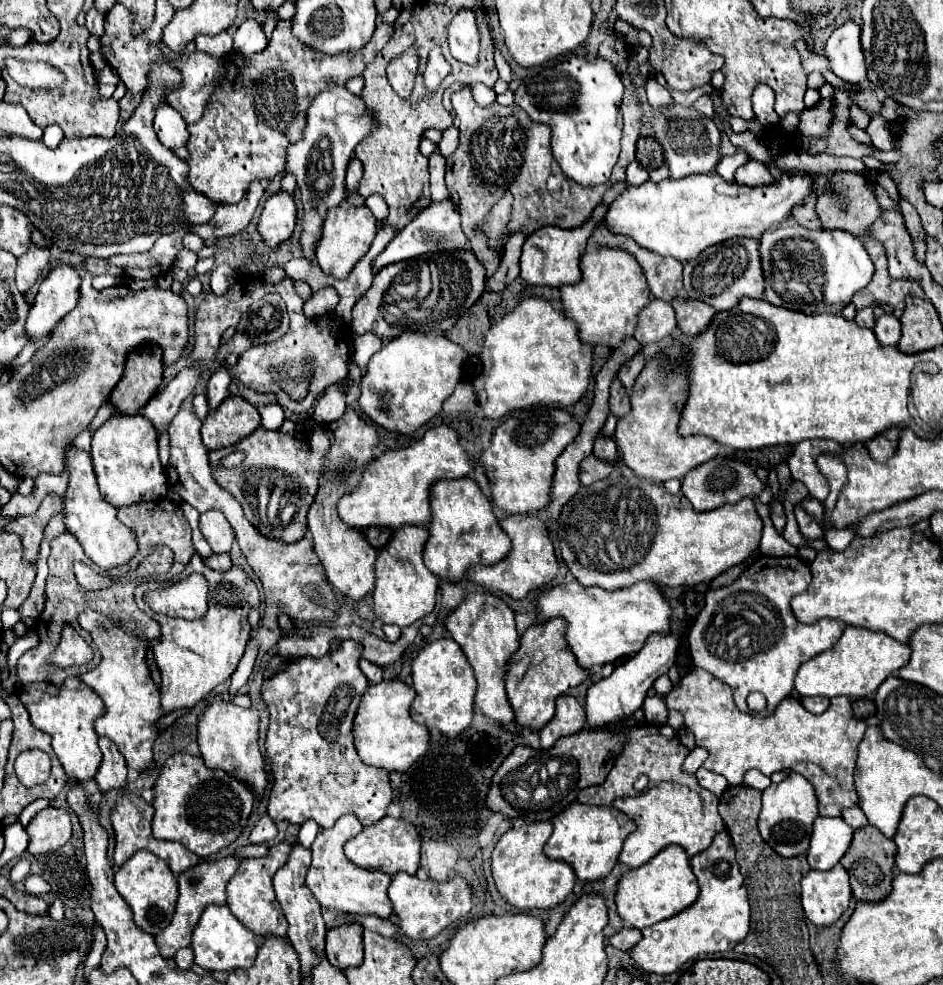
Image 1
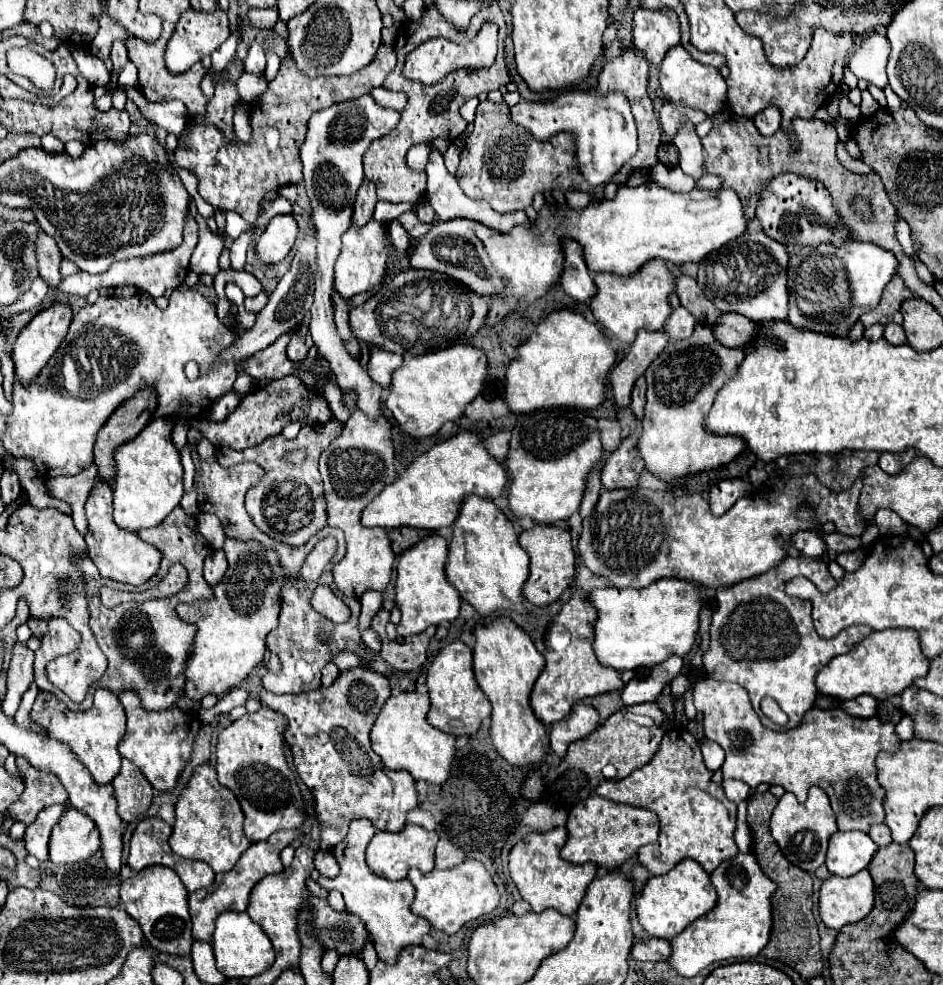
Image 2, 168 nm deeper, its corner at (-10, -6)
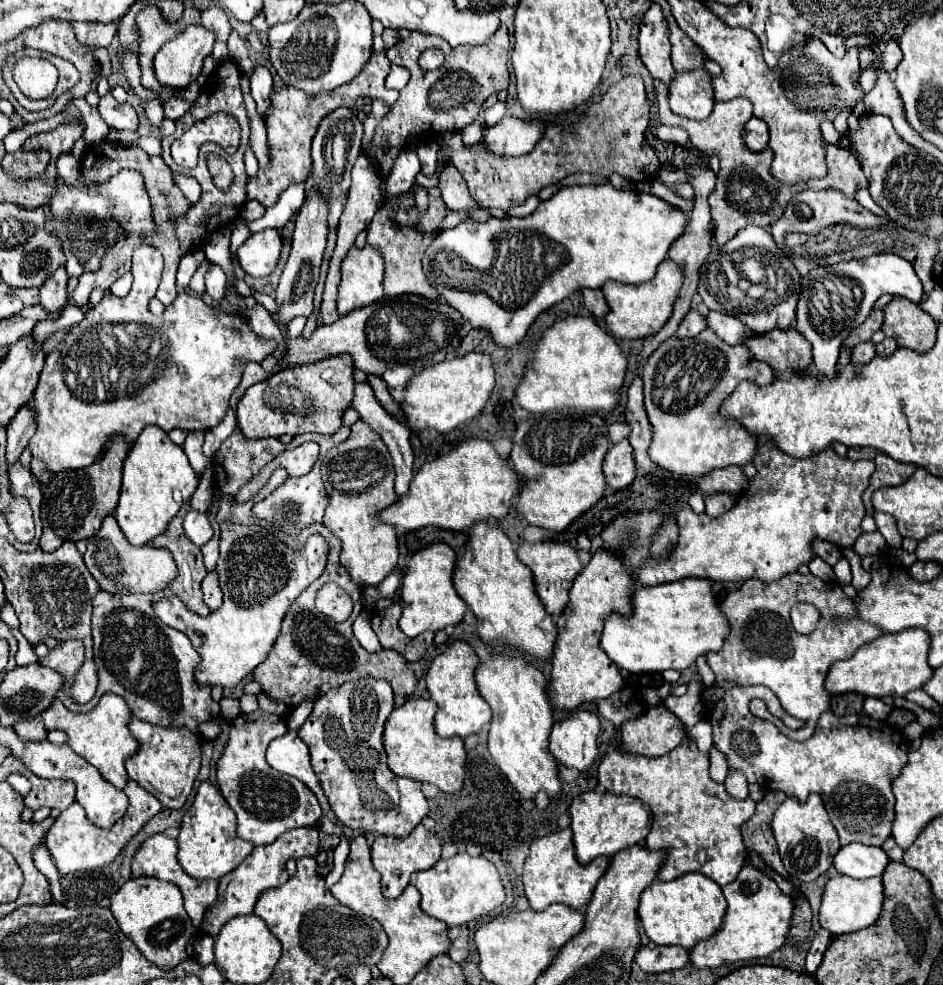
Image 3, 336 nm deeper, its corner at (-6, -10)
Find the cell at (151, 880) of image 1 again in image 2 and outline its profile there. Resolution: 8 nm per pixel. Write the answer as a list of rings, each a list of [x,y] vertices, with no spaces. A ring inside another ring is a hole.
[[[149,866],[147,870],[135,872],[127,878],[119,888],[119,898],[125,912],[139,922],[147,942],[157,952],[165,952],[171,956],[189,956],[191,954],[191,918],[187,898],[189,892],[185,890],[179,876],[165,866]]]

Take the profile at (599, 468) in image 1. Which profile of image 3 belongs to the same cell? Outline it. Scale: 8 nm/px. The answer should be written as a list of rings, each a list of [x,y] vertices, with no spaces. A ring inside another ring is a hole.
[[[629,440],[613,444],[603,460],[603,474],[607,486],[613,490],[623,490],[635,480],[635,458]]]

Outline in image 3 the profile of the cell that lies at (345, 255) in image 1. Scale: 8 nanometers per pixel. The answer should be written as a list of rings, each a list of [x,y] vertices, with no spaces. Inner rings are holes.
[[[353,246],[341,262],[337,312],[343,316],[355,308],[373,304],[383,296],[383,258],[377,248]]]

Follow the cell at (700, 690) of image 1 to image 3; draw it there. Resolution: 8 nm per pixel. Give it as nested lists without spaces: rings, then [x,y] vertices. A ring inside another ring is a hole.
[[[735,686],[725,690],[723,698],[715,702],[713,710],[707,714],[707,720],[713,726],[713,746],[727,758],[729,772],[743,772],[749,782],[757,782],[765,790],[779,790],[787,796],[797,798],[799,802],[807,800],[807,794],[817,792],[823,798],[825,810],[839,834],[841,846],[849,842],[861,842],[869,846],[881,846],[891,834],[893,822],[893,792],[891,780],[901,772],[907,762],[909,742],[895,728],[889,728],[885,722],[877,722],[867,716],[847,716],[839,718],[831,712],[821,714],[815,734],[805,742],[795,742],[783,736],[771,722],[759,720],[749,712],[751,690],[747,686]]]

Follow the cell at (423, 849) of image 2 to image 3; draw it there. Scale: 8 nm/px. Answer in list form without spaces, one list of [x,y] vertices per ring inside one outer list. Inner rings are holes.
[[[419,824],[405,838],[377,836],[375,842],[371,844],[371,862],[373,862],[373,868],[381,874],[381,886],[383,886],[383,894],[387,898],[397,898],[409,884],[409,876],[413,872],[431,868],[439,858],[441,858],[441,842],[437,840],[437,836],[433,832],[425,830],[423,824]]]

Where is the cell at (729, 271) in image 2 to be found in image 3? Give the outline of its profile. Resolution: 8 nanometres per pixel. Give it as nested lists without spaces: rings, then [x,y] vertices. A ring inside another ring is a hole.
[[[747,226],[727,244],[713,246],[711,256],[701,266],[697,292],[709,310],[731,314],[755,332],[769,332],[773,328],[791,328],[801,290],[799,280],[801,276],[797,268],[777,248],[771,232],[759,226]],[[753,262],[761,268],[759,282],[751,282],[749,276],[743,274],[745,268],[753,266]]]

